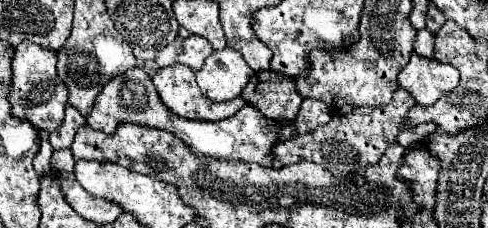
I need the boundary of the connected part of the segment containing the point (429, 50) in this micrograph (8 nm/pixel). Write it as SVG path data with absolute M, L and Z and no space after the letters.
M427 29L419 31L415 41L413 41L413 51L419 55L419 57L429 57L433 59L433 33L429 33Z

